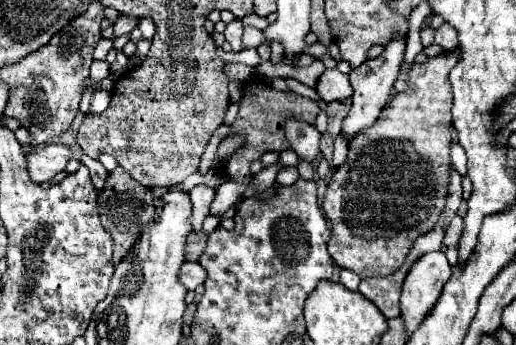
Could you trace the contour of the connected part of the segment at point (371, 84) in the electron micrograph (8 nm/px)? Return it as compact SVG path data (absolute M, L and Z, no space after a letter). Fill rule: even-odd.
M405 40L403 42L391 42L391 46L385 46L385 52L381 58L369 60L367 66L361 66L359 70L351 70L349 76L351 76L351 86L355 92L353 92L353 106L351 106L347 118L343 120L343 126L341 126L341 136L345 140L355 138L357 134L361 134L363 130L367 130L375 124L381 110L389 102L393 82L399 76L399 66L403 62L403 54L405 54Z

